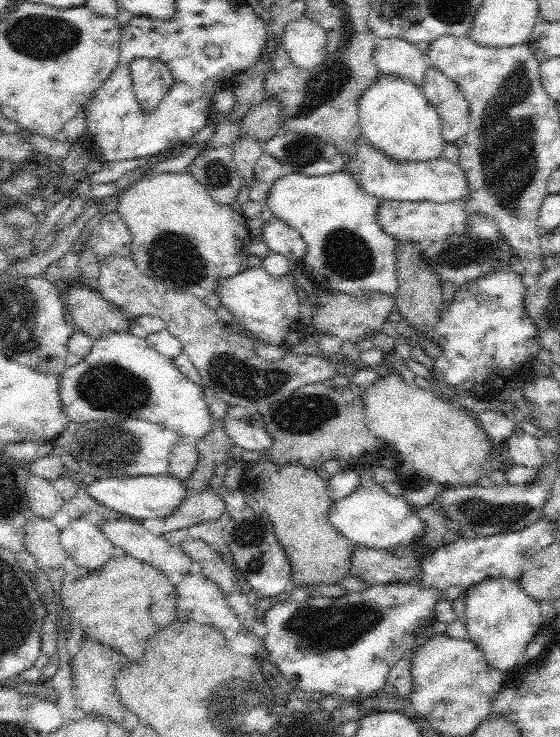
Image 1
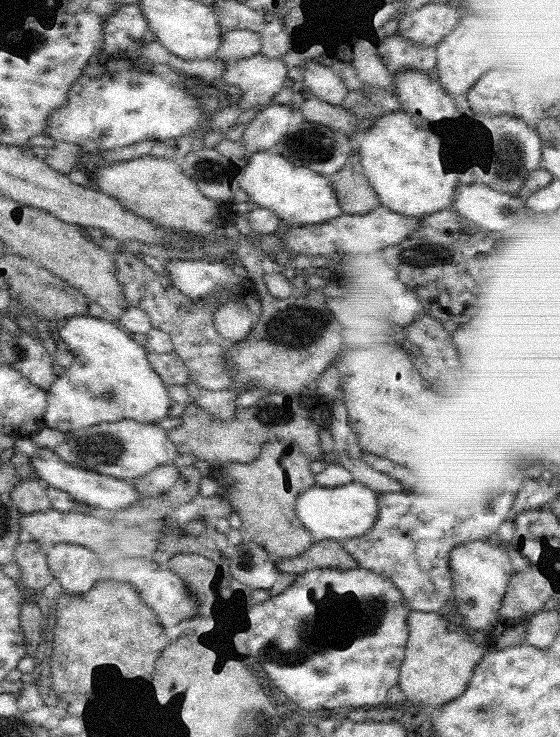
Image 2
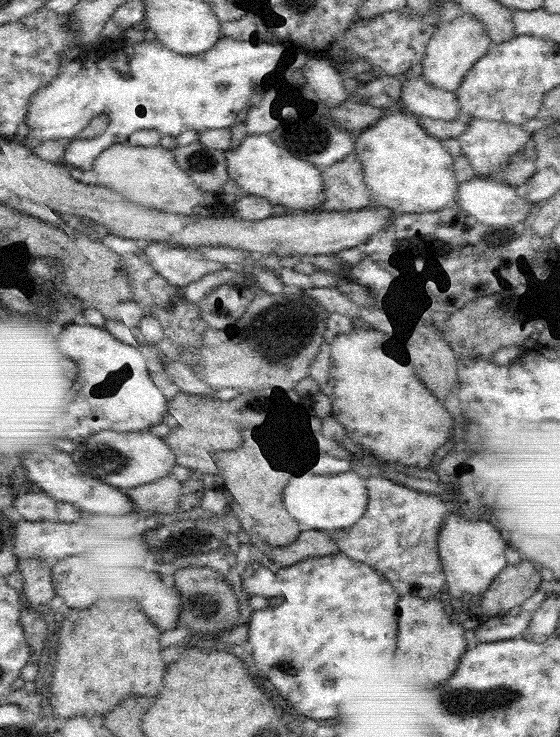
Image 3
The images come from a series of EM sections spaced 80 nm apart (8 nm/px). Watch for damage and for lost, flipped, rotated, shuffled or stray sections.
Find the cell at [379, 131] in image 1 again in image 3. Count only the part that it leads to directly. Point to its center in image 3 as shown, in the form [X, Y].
[405, 171]

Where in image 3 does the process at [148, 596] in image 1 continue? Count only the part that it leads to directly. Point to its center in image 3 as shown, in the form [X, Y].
[110, 650]

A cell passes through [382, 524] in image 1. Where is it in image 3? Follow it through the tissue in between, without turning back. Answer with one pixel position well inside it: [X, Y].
[319, 502]

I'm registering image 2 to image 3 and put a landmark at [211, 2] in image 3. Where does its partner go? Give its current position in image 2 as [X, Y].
[218, 11]

